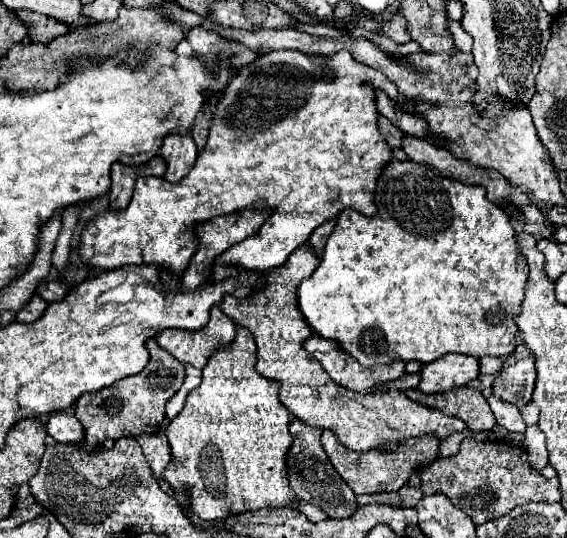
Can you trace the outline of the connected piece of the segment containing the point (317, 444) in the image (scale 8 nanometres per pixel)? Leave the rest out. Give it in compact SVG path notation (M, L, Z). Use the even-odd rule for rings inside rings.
M293 418L293 422L289 424L289 432L293 436L293 444L287 452L287 476L289 476L289 486L291 490L301 498L307 500L315 506L319 506L329 518L335 520L343 520L347 516L351 516L355 512L355 494L353 490L347 486L347 482L335 472L333 464L329 462L327 454L323 452L321 446L321 428L303 424L299 418Z

